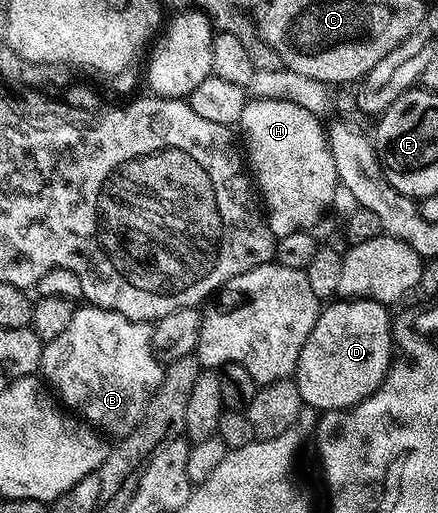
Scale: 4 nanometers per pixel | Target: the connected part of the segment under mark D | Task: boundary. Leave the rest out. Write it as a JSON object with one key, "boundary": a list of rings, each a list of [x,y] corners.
{"boundary":[[[365,297],[337,299],[322,308],[303,351],[299,351],[295,374],[299,395],[308,408],[352,409],[379,388],[395,356],[394,318],[389,313],[386,306]]]}

